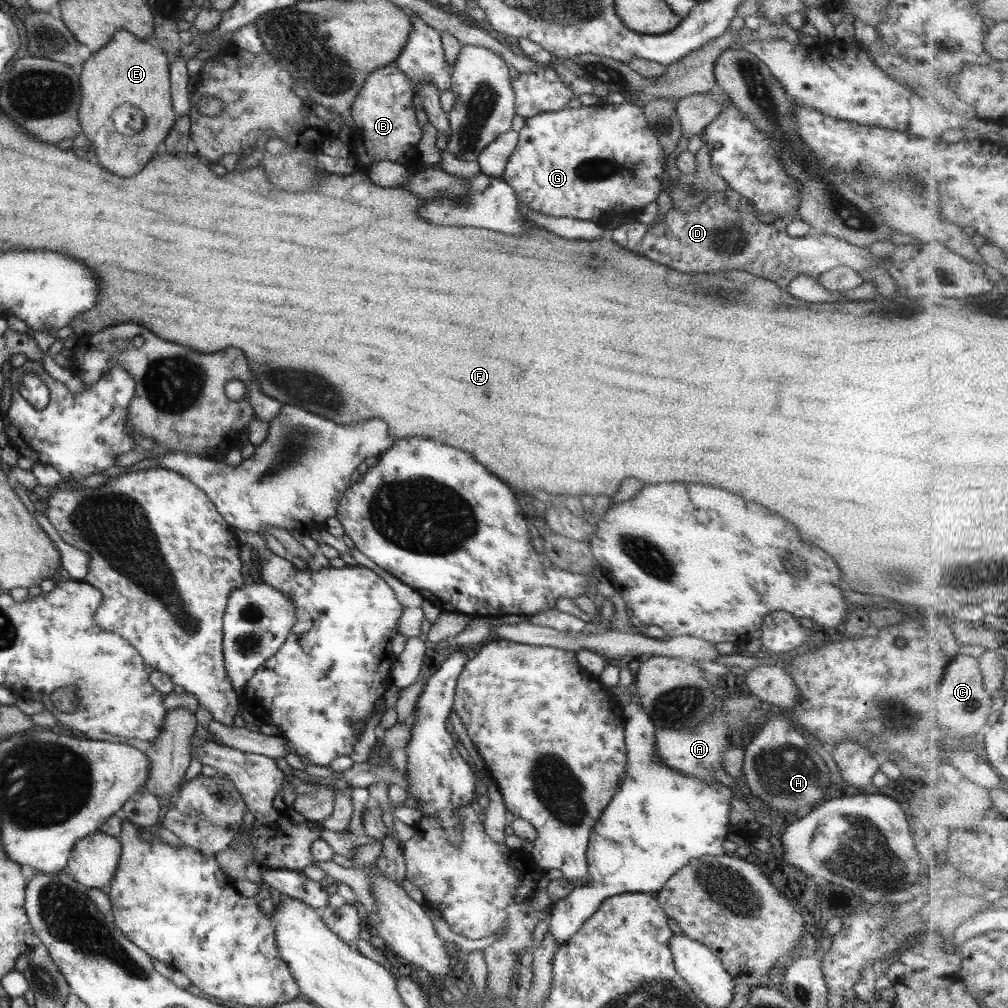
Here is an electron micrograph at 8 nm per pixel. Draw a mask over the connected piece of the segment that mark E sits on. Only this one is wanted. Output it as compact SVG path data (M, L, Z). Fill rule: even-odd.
M117 30L111 41L91 54L82 65L79 78L81 106L77 110L77 120L81 133L93 147L96 157L93 160L109 170L111 175L123 178L135 176L162 149L162 142L176 119L171 107L167 57L151 40L137 41L125 30ZM125 107L133 108L131 118L139 122L139 128L131 124L131 134L119 134L113 122L115 112L119 112L117 109Z

